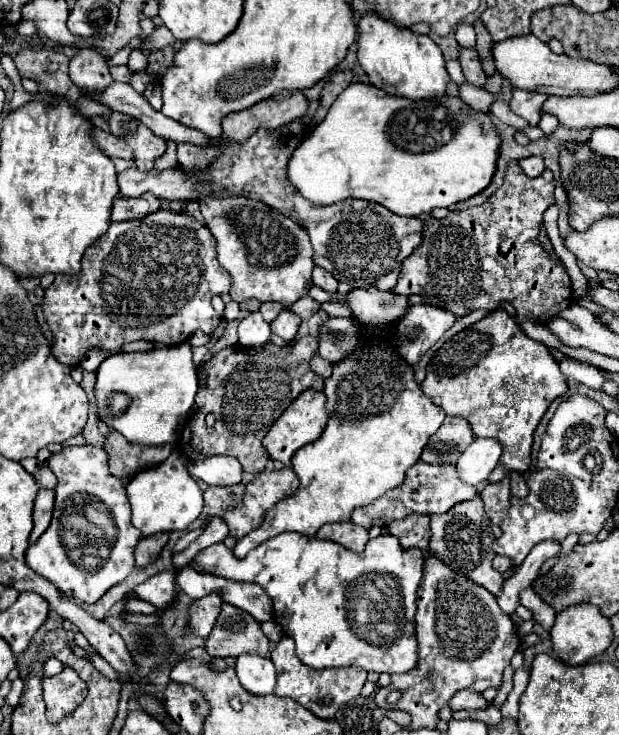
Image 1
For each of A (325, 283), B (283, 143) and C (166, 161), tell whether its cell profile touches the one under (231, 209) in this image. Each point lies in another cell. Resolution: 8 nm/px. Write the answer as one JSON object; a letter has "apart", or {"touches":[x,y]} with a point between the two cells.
{"A":{"touches":[311,275]},"B":{"touches":[272,208]},"C":"apart"}

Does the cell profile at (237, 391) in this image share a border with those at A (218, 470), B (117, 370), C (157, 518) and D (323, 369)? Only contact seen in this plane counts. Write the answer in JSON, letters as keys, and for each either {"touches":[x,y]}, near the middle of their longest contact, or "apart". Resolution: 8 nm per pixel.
{"A":{"touches":[220,454]},"B":{"touches":[179,433]},"C":{"touches":[182,453]},"D":{"touches":[312,369]}}

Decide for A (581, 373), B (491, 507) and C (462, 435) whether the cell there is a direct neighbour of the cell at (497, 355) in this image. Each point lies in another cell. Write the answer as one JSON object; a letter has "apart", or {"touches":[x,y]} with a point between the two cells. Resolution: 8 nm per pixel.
{"A":{"touches":[562,371]},"B":{"touches":[499,480]},"C":{"touches":[466,420]}}

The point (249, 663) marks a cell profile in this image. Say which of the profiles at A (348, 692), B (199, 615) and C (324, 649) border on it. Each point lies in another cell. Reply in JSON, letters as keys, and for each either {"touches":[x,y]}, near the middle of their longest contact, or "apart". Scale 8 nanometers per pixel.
{"A":{"touches":[275,672]},"B":"apart","C":"apart"}

